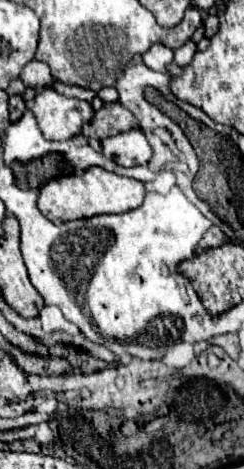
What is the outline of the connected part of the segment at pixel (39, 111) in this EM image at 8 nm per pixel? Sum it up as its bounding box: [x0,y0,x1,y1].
[33,89,95,141]

